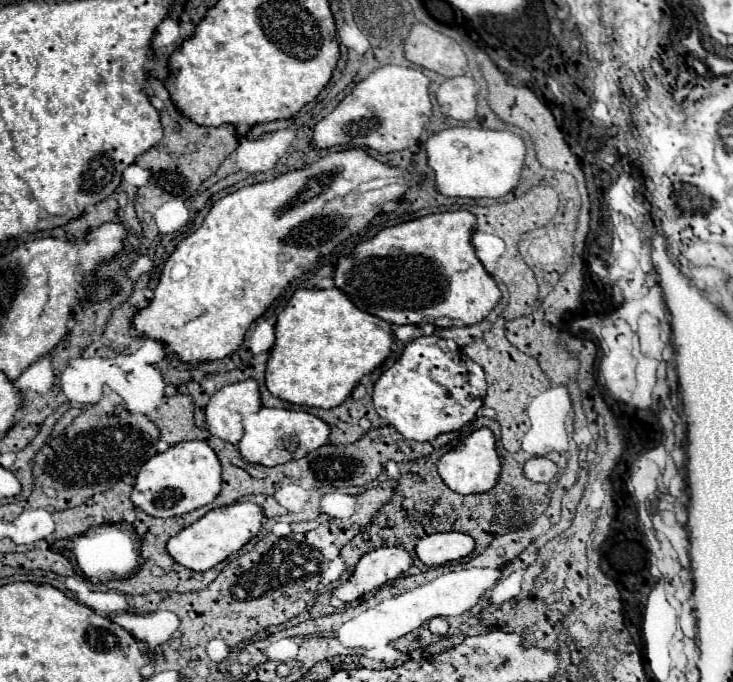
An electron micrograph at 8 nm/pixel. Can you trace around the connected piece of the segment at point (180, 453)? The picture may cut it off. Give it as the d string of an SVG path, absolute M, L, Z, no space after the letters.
M205 440L179 442L167 452L153 456L137 474L131 502L157 518L181 516L199 506L211 504L221 490L221 462Z

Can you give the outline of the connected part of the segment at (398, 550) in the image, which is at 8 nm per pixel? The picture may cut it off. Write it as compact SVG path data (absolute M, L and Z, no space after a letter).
M401 546L373 550L357 562L351 580L335 588L333 596L337 596L343 602L353 602L359 596L405 574L411 568L411 564L413 564L411 554Z

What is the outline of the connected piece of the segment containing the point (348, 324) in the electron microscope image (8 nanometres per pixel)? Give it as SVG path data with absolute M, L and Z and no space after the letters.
M339 288L329 290L297 290L285 310L279 314L275 324L275 346L271 348L271 356L267 362L267 388L273 396L287 400L299 406L315 406L315 408L335 408L343 404L359 380L369 374L375 366L379 366L391 352L393 330L391 324L369 316L369 312L361 312L345 292Z

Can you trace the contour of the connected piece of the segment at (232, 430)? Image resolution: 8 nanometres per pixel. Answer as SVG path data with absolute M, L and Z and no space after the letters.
M249 378L237 384L227 384L211 396L205 416L207 428L213 436L237 444L243 436L241 412L257 412L261 408L261 394L257 380Z

